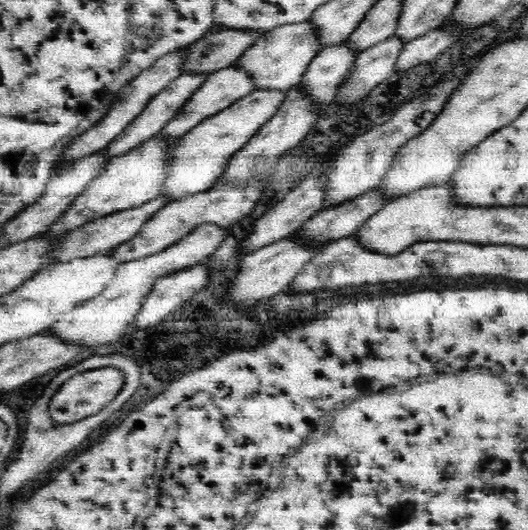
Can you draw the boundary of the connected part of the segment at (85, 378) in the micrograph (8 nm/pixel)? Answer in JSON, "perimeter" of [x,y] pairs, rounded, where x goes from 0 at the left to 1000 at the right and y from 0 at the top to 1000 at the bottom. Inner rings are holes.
{"perimeter":[[[188,692],[172,698],[153,698],[140,711],[116,725],[100,742],[93,757],[91,777],[97,791],[114,800],[150,794],[191,775],[229,738],[237,723],[233,704],[218,692]]]}

